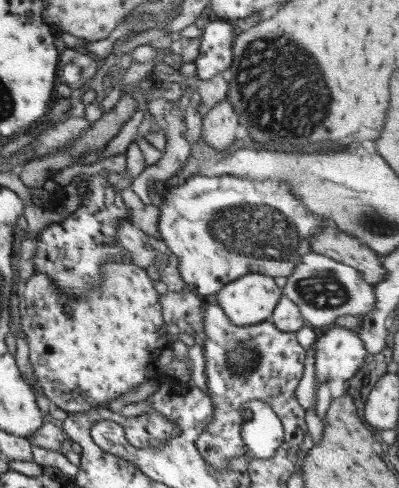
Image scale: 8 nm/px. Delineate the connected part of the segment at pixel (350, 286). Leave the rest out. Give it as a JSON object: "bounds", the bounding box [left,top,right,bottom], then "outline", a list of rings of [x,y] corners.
{"bounds":[282,251,375,331],"outline":[[[313,251],[299,257],[299,263],[286,277],[282,294],[297,305],[305,324],[316,331],[330,327],[341,315],[367,315],[375,301],[371,285],[356,270]]]}

